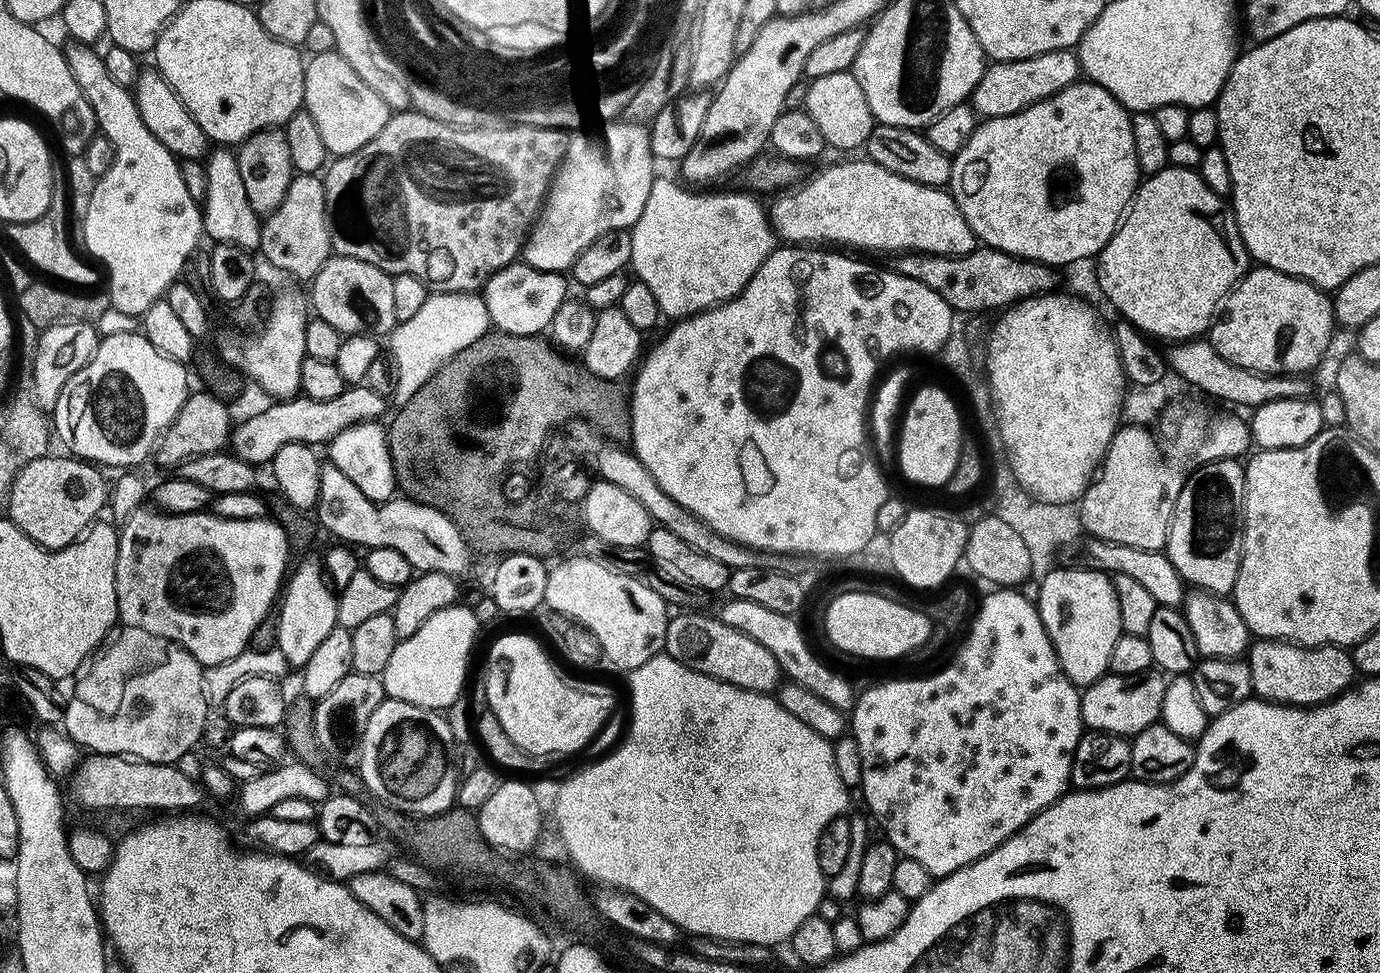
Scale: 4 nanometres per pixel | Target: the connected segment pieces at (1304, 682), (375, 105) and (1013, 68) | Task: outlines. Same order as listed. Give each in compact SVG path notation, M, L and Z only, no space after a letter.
M1256 638L1248 645L1246 659L1250 666L1252 690L1259 699L1297 708L1325 704L1335 696L1341 696L1353 687L1358 676L1351 651L1334 644L1308 648L1305 644L1294 644L1287 640Z
M335 50L318 53L307 61L303 107L314 120L322 142L333 157L345 156L366 146L370 138L384 129L390 115L386 102L382 102L382 98L378 98L378 94L374 94L358 74L354 74L354 66L350 66L350 62Z
M1070 48L1050 50L1034 58L992 62L985 67L978 86L972 91L970 103L980 118L1018 114L1022 109L1066 90L1066 86L1077 83L1081 76L1080 57Z

